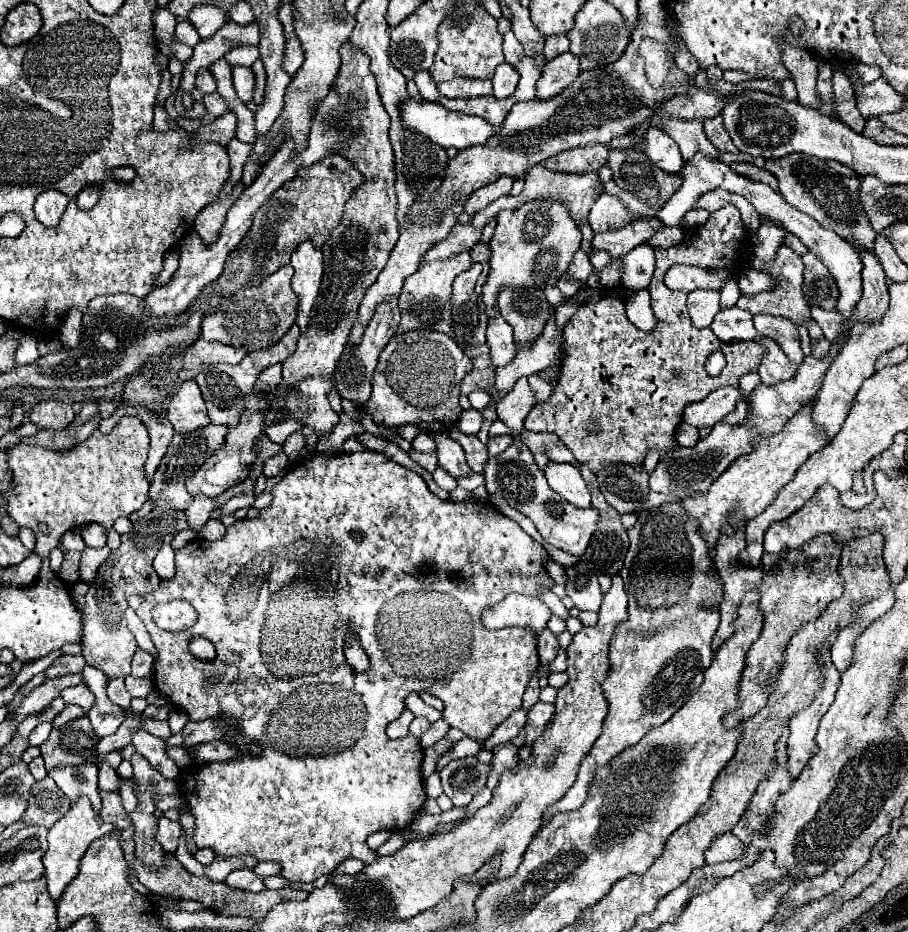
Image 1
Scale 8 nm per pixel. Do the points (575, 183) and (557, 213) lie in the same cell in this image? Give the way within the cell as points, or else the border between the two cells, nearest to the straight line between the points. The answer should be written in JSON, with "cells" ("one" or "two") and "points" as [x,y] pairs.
{"cells":"two","points":[[496,219],[499,212],[503,210],[516,210],[523,204],[548,199],[548,201],[561,201],[569,211],[571,218],[579,226]]}

